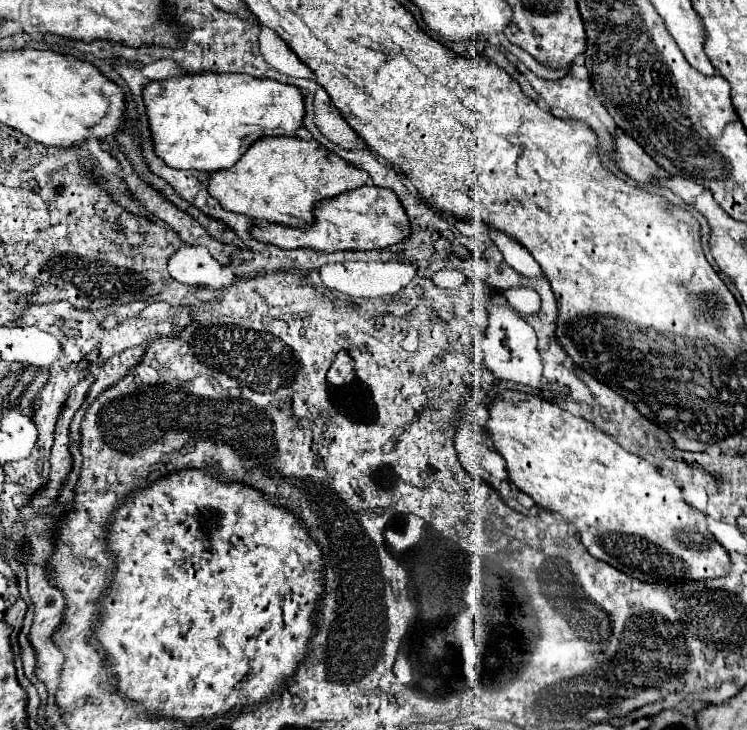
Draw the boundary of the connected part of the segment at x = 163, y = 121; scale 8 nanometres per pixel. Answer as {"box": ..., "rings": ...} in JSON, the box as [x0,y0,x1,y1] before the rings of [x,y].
{"box":[143,74,305,170],"rings":[[[185,74],[181,78],[169,78],[159,82],[149,82],[143,88],[143,100],[149,114],[149,124],[155,140],[155,150],[159,158],[177,170],[229,170],[241,156],[249,150],[253,142],[265,136],[297,136],[297,130],[303,128],[305,118],[305,98],[297,86],[281,84],[275,80],[257,80],[245,74]]]}

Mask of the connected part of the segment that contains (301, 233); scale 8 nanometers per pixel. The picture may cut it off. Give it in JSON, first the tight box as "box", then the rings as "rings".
{"box":[251,184,411,252],"rings":[[[365,184],[353,192],[339,194],[331,200],[323,200],[315,206],[315,224],[309,228],[287,228],[269,224],[265,228],[255,226],[251,234],[263,242],[279,248],[311,248],[319,252],[343,252],[343,250],[381,250],[403,242],[411,236],[411,224],[399,198],[393,190]]]}

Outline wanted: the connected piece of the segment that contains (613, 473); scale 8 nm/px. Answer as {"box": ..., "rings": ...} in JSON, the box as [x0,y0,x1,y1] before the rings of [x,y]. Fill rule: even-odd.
{"box":[485,392,731,584],"rings":[[[501,392],[489,406],[489,416],[485,428],[493,448],[507,462],[509,480],[545,510],[569,520],[581,532],[581,542],[587,552],[597,560],[641,582],[653,584],[683,584],[685,580],[719,578],[731,572],[727,550],[709,532],[707,516],[685,502],[681,486],[673,478],[663,476],[647,460],[627,452],[613,436],[583,418],[571,416],[553,402],[525,392]]]}

